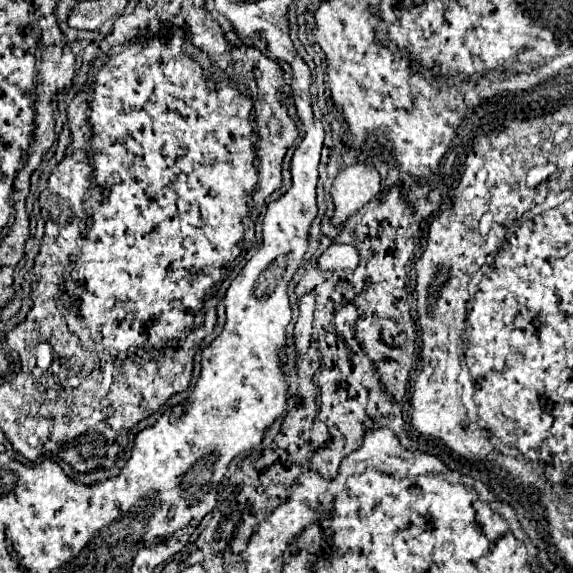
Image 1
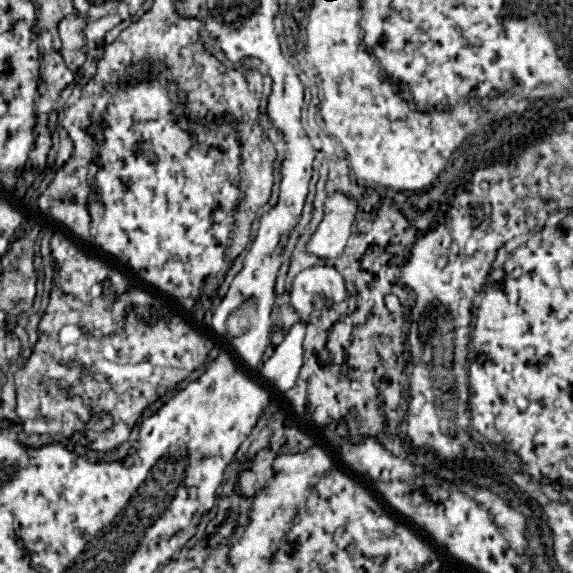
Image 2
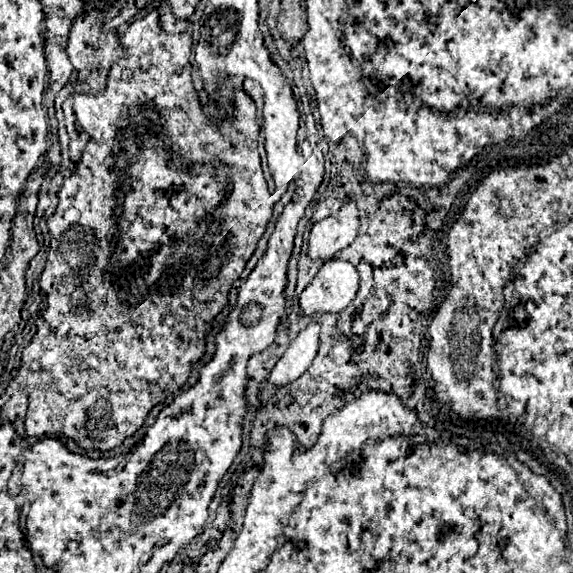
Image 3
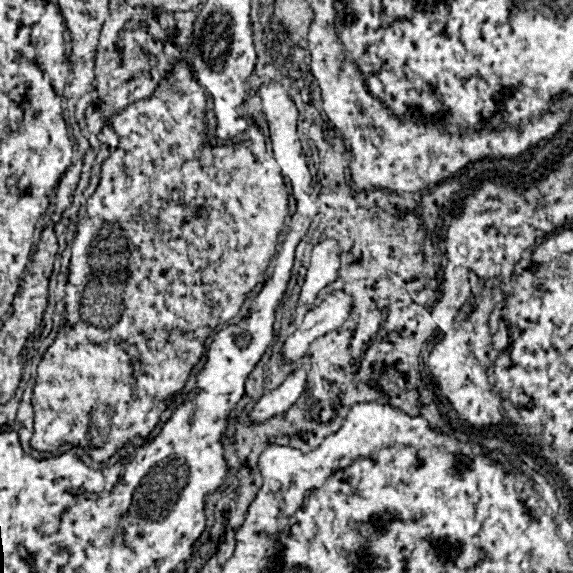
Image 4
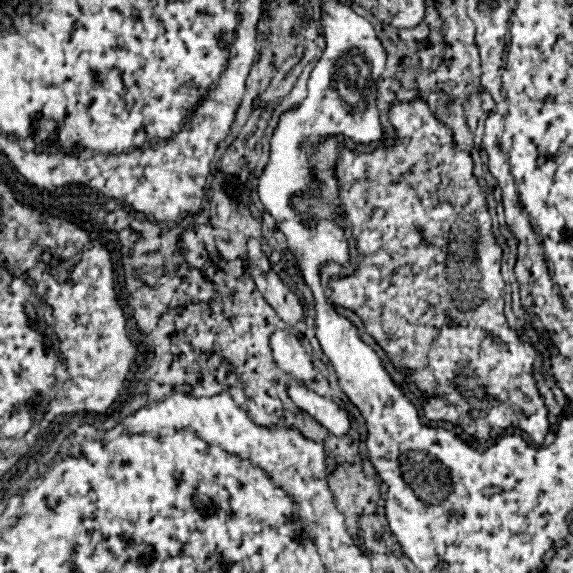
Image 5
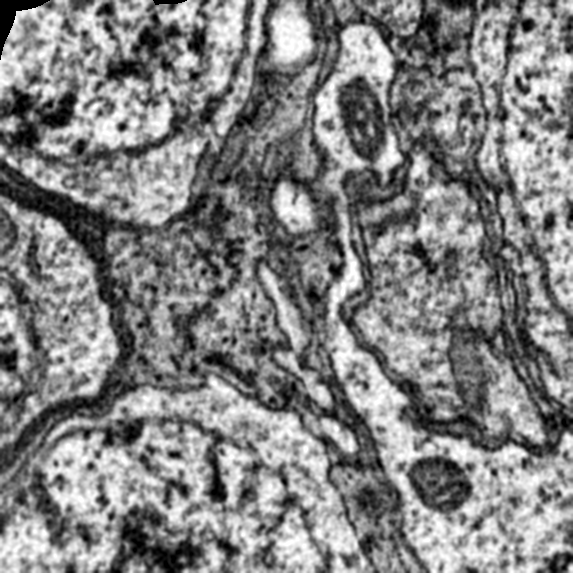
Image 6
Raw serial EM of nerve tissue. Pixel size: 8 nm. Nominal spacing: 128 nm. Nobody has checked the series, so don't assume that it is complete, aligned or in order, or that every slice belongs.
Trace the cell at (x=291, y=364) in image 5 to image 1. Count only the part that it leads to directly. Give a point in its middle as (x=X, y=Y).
(x=339, y=256)

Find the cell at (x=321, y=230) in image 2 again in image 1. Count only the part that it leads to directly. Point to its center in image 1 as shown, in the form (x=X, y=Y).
(x=356, y=184)

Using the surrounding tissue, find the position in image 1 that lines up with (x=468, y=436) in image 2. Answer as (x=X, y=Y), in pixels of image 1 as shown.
(x=479, y=421)

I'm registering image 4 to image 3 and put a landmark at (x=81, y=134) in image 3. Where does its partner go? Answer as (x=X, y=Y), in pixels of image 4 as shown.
(x=97, y=136)

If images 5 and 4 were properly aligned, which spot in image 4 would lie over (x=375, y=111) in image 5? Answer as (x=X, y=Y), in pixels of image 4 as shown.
(x=205, y=120)

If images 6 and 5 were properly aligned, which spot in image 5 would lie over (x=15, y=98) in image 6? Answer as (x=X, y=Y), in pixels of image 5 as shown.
(x=18, y=107)

